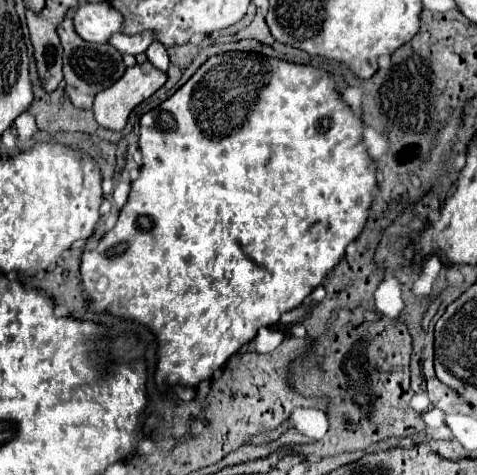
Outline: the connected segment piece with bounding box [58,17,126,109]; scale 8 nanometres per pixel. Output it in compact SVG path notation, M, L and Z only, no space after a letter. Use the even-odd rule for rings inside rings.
M66 17L60 23L58 35L60 35L62 47L64 47L64 81L66 81L66 93L68 93L70 101L76 107L80 107L80 109L92 109L96 93L108 89L112 83L116 83L124 75L126 65L122 61L122 55L118 51L114 51L114 47L110 47L110 43L106 43L106 45L86 43L74 31L74 23L72 23L70 17Z

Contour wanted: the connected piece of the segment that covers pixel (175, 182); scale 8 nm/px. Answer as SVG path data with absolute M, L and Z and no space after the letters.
M228 51L210 57L170 99L140 119L140 151L142 167L140 177L132 183L130 197L120 211L116 225L104 235L96 249L82 253L82 283L92 289L92 311L108 311L118 317L134 319L148 325L158 337L158 385L186 385L196 387L200 381L210 379L226 359L230 359L242 345L250 343L260 327L278 323L282 313L302 305L302 301L324 281L324 277L344 257L344 249L354 241L368 219L368 209L374 201L372 191L378 187L376 165L364 145L364 119L362 113L352 109L338 91L332 73L312 67L290 63L276 57L264 57L254 51Z

